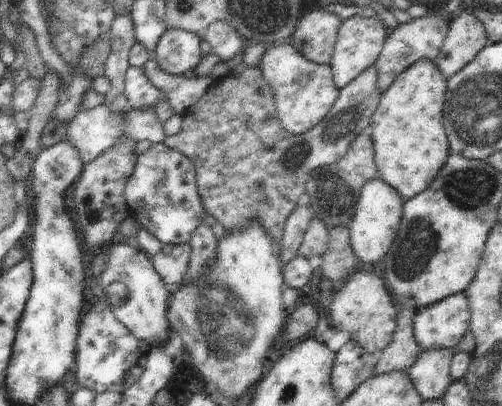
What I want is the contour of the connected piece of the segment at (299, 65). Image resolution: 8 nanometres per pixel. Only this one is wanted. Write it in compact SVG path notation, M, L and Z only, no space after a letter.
M291 43L280 47L272 45L268 48L259 68L275 95L278 119L283 128L291 134L304 135L316 127L340 95L333 80L330 64L308 61L308 58L300 55Z

